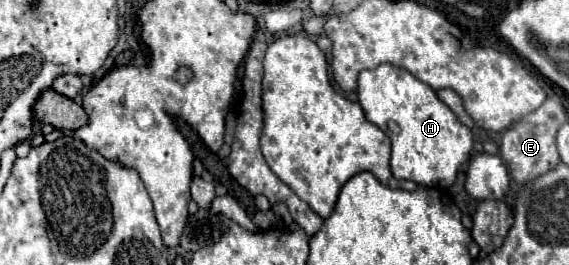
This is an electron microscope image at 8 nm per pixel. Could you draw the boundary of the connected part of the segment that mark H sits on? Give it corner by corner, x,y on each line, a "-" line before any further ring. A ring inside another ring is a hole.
381,63
375,69
361,71
357,79
357,99
365,111
365,117
391,139
391,173
395,179
409,179
419,185
449,187
455,181
459,167
471,157
473,135
469,127
457,119
457,115
437,97
437,93
427,83
413,77
407,69
395,67
391,63
-
391,125
397,125
399,129
395,131

